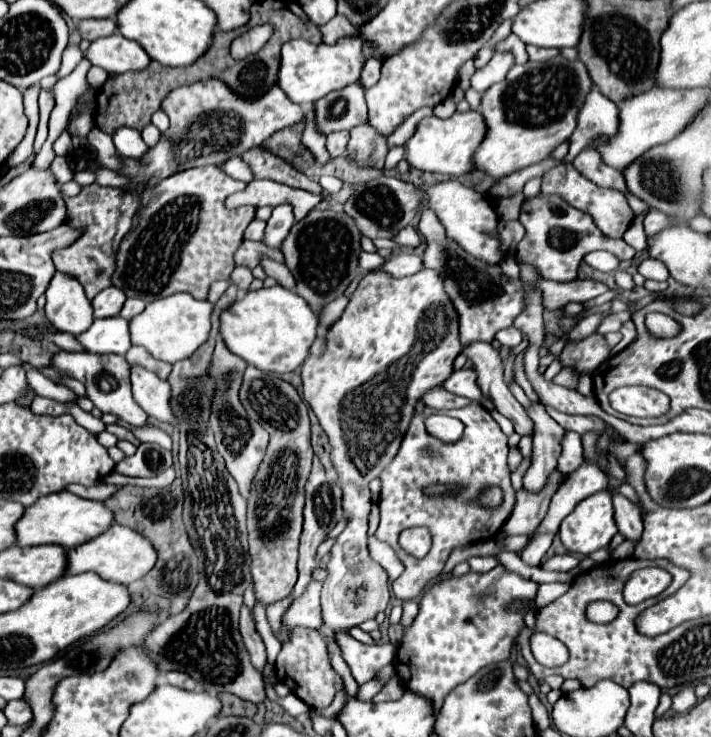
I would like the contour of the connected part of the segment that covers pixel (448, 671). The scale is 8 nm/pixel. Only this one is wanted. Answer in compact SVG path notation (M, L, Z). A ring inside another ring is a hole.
M503 565L483 575L471 571L463 577L445 577L437 581L431 589L425 591L419 603L419 615L413 621L413 625L405 629L405 637L399 643L393 659L393 667L397 675L401 675L405 687L419 691L421 695L427 695L433 701L437 713L443 703L443 697L447 695L447 691L451 691L451 687L467 681L479 669L491 663L501 663L503 659L509 659L511 647L515 643L515 635L519 633L519 627L523 627L525 623L521 613L507 613L505 605L513 599L535 599L537 589L539 589L537 581L527 581L517 573L507 571Z

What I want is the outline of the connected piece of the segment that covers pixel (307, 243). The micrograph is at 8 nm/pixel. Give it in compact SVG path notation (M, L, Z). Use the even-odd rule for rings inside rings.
M309 211L299 223L295 223L281 243L285 255L285 265L295 275L297 293L311 305L317 313L321 305L343 295L345 287L353 281L359 269L361 253L361 231L345 211Z

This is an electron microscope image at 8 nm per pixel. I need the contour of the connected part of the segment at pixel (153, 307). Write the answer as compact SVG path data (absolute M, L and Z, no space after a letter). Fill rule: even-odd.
M175 293L171 297L151 301L147 303L143 313L135 315L129 321L131 343L151 351L155 359L177 363L179 359L187 359L187 355L191 355L201 343L207 341L207 335L211 329L211 321L209 321L211 311L213 311L213 305L209 301L197 301L185 293Z

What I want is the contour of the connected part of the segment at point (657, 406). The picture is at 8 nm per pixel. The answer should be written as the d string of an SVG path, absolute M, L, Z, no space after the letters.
M619 387L611 401L615 411L635 417L661 417L669 407L669 397L653 387Z

